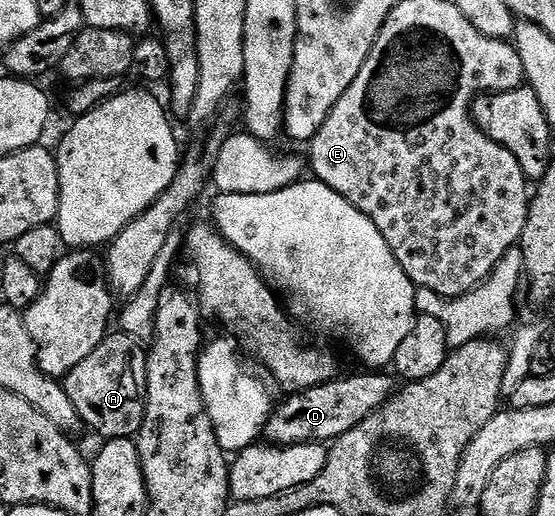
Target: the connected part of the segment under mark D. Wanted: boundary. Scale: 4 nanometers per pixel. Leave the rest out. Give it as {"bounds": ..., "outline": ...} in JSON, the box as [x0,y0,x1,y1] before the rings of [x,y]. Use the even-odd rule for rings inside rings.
{"bounds":[262,373,397,447],"outline":[[[367,373],[371,375],[347,375],[336,377],[327,383],[310,387],[304,391],[288,394],[283,404],[276,406],[263,426],[262,438],[268,444],[288,447],[298,443],[330,444],[349,429],[353,429],[387,402],[397,390],[394,374]],[[396,382],[396,383],[395,383]]]}

